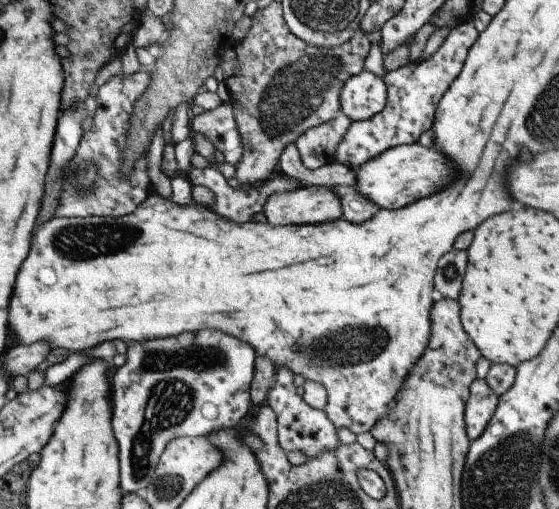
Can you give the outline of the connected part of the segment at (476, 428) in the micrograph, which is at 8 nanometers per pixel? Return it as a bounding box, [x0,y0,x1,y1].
[463,378,498,441]

